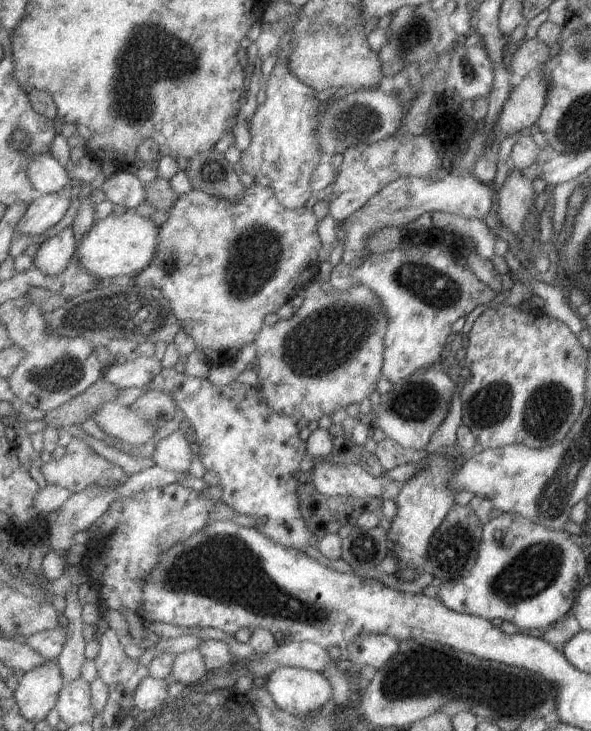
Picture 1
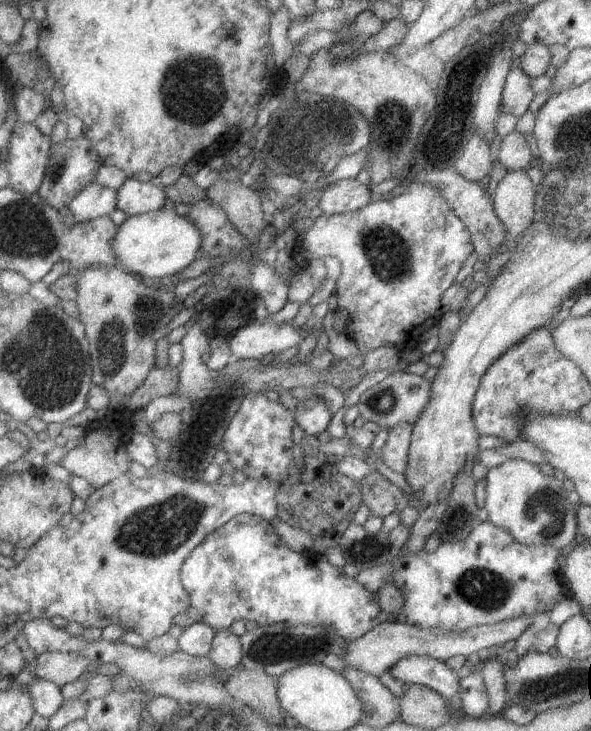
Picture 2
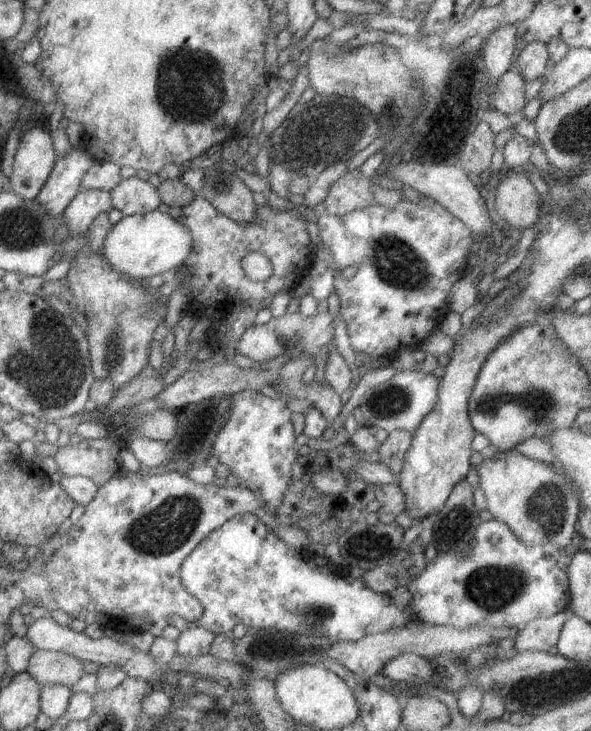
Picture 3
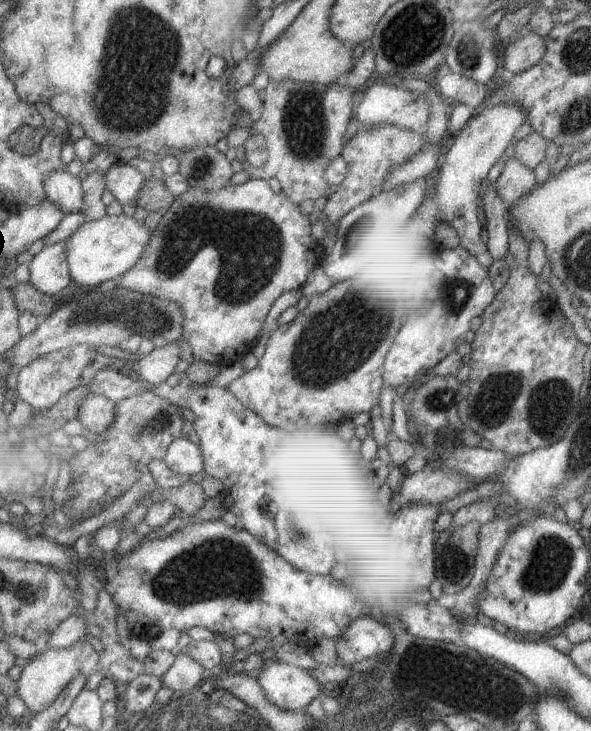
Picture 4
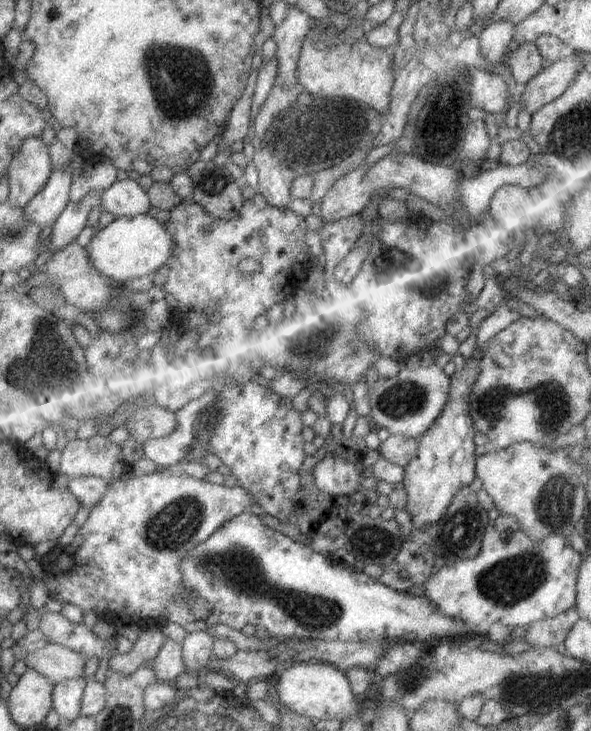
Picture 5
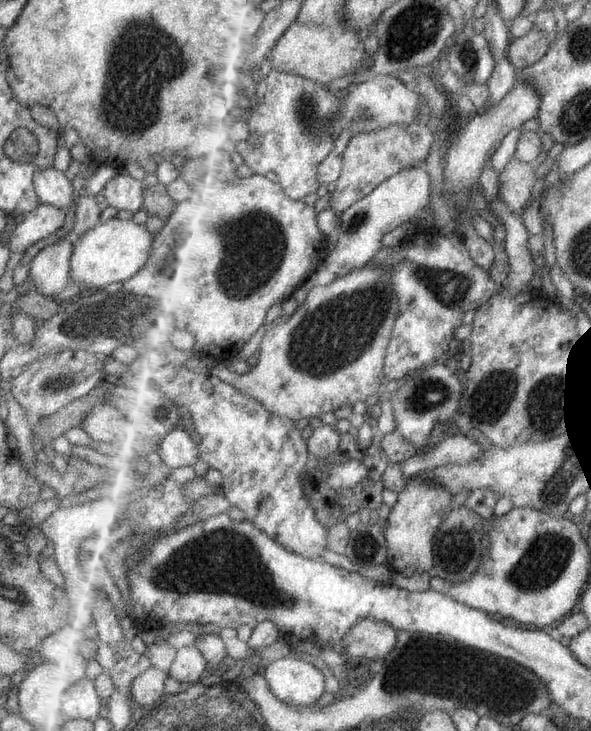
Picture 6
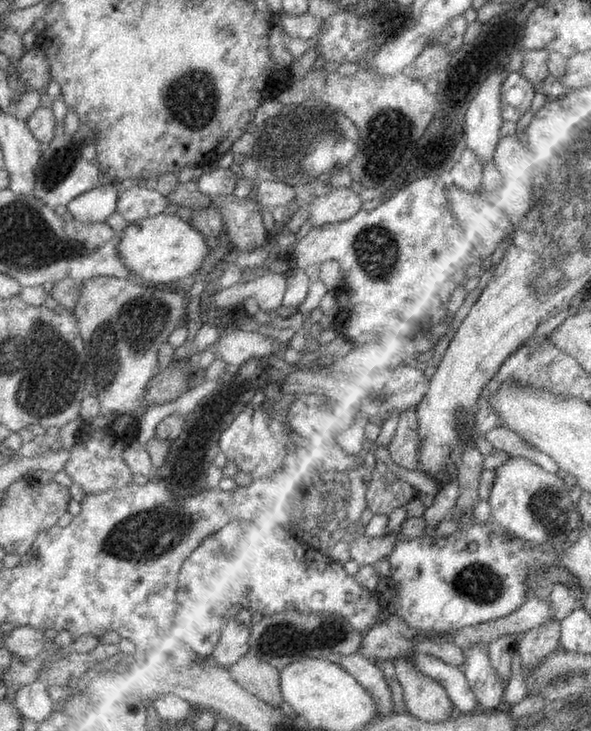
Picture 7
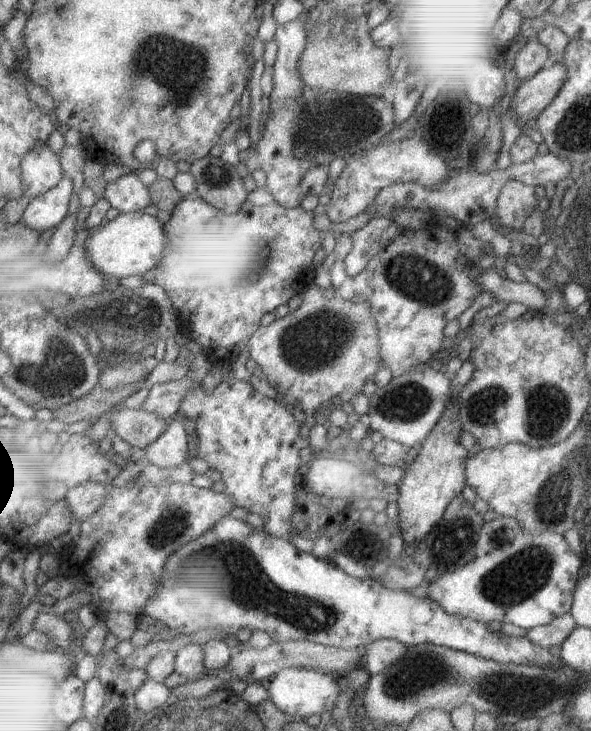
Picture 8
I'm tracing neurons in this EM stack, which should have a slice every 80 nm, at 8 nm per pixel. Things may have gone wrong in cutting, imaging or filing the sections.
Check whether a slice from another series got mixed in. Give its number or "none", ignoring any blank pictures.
none

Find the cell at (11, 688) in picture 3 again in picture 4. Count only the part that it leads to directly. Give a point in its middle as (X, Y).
(43, 679)

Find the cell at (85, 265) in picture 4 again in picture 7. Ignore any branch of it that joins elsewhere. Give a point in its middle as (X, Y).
(164, 248)

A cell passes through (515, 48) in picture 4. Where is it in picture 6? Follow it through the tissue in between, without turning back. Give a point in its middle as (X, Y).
(522, 52)

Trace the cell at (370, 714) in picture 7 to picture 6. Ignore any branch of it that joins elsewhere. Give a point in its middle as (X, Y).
(292, 681)

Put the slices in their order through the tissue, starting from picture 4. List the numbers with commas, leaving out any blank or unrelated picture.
4, 6, 1, 8, 5, 3, 2, 7

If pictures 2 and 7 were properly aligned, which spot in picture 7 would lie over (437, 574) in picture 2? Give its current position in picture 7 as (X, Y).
(441, 569)

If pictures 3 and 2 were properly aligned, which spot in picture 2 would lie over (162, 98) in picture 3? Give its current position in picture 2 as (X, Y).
(162, 98)

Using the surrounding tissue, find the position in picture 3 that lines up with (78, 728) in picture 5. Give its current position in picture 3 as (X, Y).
(72, 730)

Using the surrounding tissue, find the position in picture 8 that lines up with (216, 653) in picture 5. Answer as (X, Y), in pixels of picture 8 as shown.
(210, 656)

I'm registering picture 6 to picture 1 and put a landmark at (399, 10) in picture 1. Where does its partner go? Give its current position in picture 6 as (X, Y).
(400, 4)

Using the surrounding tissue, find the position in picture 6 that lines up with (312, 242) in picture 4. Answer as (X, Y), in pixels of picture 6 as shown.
(313, 236)

